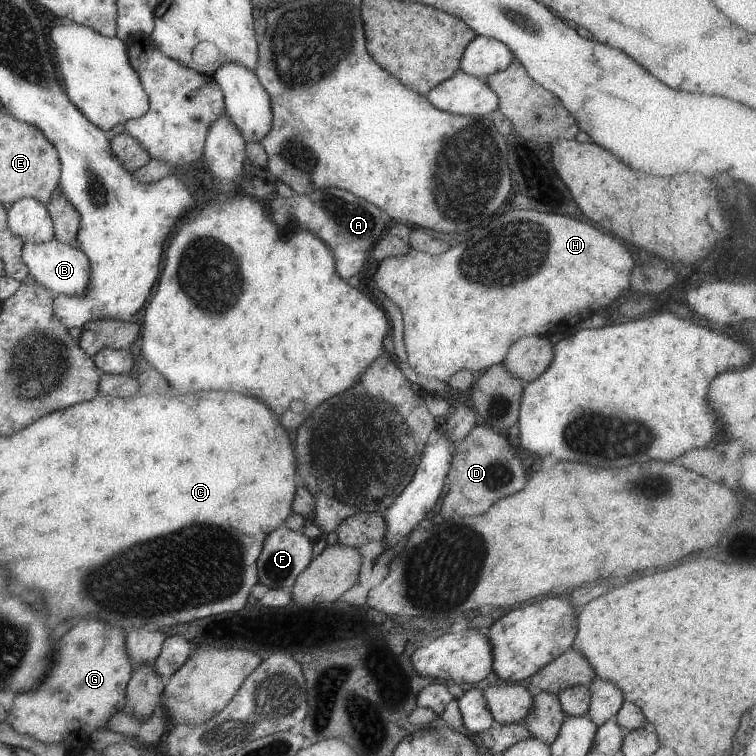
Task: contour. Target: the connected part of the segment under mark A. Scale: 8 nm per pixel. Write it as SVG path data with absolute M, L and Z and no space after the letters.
M319 187L307 194L273 198L269 210L271 220L276 225L283 227L293 217L296 220L295 229L312 232L325 243L333 255L335 272L343 280L361 272L367 250L379 240L385 228L378 208L373 208L373 204L367 204L365 200L335 187Z

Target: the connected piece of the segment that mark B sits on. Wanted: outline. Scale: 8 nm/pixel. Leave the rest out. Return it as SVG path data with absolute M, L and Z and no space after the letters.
M53 238L44 243L22 243L21 256L24 262L25 270L29 278L35 283L47 290L53 292L55 296L65 295L68 297L82 297L88 290L90 268L85 254L77 249L73 244L63 244Z

